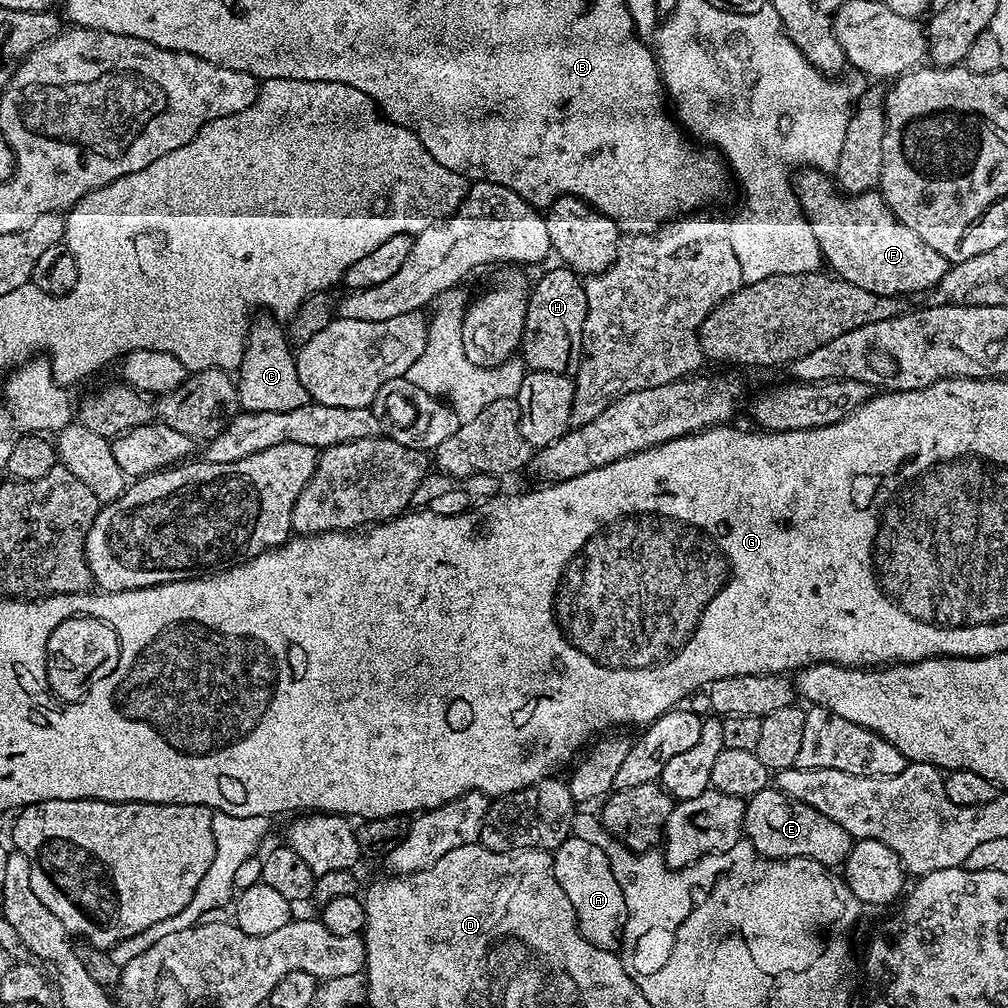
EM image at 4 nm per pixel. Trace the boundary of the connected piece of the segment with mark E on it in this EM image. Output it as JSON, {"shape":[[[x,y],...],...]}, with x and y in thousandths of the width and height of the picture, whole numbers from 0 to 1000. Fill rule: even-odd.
{"shape":[[[763,780],[743,791],[738,802],[738,826],[754,849],[765,853],[783,853],[788,850],[804,851],[824,861],[836,858],[847,833],[835,822],[806,800],[786,793],[768,780]]]}

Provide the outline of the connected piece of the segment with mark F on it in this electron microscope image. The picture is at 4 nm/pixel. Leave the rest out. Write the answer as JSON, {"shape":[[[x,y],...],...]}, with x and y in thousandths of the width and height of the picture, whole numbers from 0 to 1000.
{"shape":[[[798,169],[788,179],[790,194],[794,197],[794,207],[798,209],[798,215],[804,220],[808,228],[808,236],[813,245],[814,255],[822,262],[824,269],[833,277],[843,280],[847,284],[855,284],[855,288],[863,288],[863,292],[875,292],[876,294],[891,294],[900,296],[908,290],[920,291],[922,286],[938,272],[942,264],[931,248],[921,244],[919,240],[903,228],[889,213],[885,211],[885,205],[877,199],[872,189],[850,190],[848,192],[834,192],[826,176],[817,169]]]}

